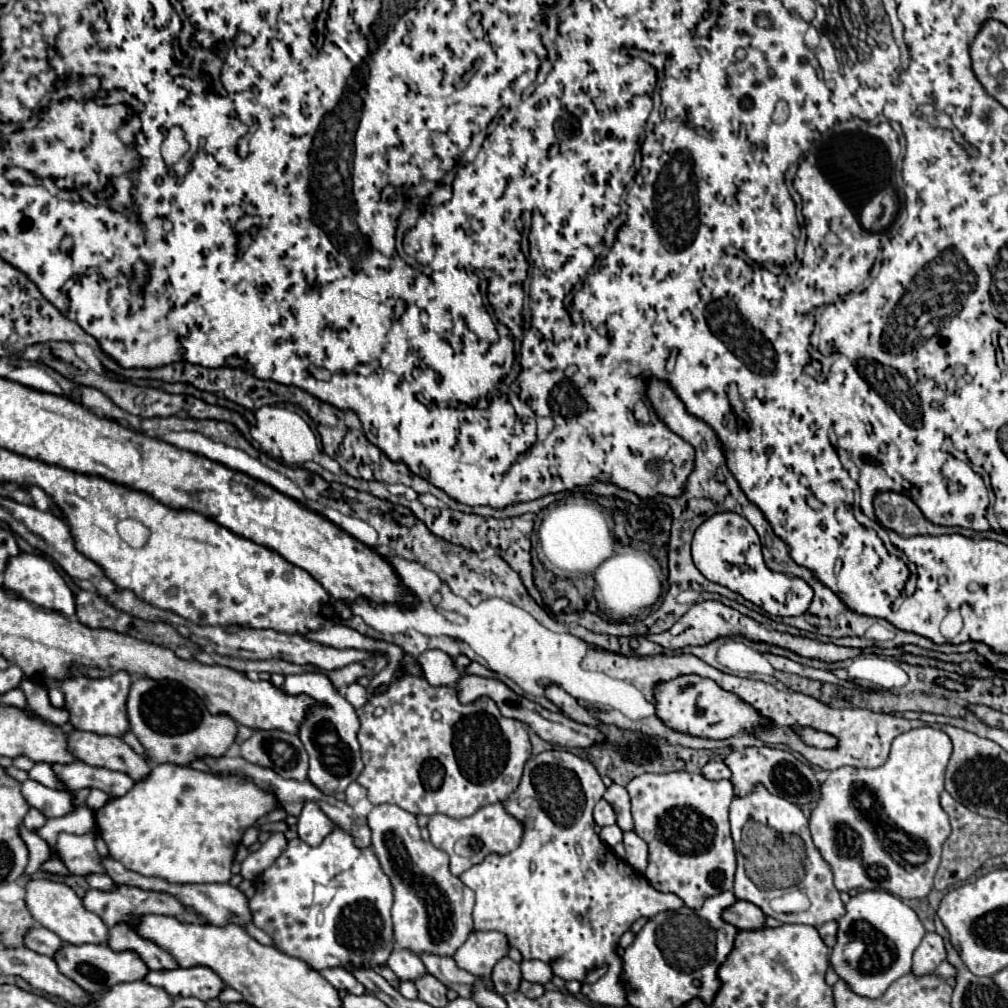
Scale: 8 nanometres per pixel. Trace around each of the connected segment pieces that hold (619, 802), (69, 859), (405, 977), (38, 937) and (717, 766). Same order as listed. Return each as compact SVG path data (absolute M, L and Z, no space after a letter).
M611 784L603 796L615 810L617 814L617 826L627 832L627 830L633 830L633 818L631 818L631 802L629 802L629 794L623 786L617 786L617 784Z
M65 832L59 834L55 852L61 858L61 862L69 868L71 874L77 874L83 878L89 874L105 874L91 834L83 834L83 836L65 834Z
M393 950L389 958L389 968L397 974L403 982L415 982L423 974L427 974L427 968L423 966L421 958L409 950Z
M35 926L27 938L25 938L25 946L29 950L35 950L37 954L55 958L55 954L59 952L59 946L63 946L63 942L59 940L59 936L55 936L51 930L43 928L43 926Z
M707 762L707 764L701 768L701 774L703 774L707 780L721 780L721 778L729 778L729 776L731 776L729 768L727 768L723 762Z

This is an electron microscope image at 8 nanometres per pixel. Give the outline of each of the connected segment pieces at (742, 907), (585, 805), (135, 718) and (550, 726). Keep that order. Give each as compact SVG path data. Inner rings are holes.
M737 900L731 908L723 912L723 918L737 926L739 930L761 930L765 928L765 914L751 902Z
M549 750L549 752L543 752L543 754L537 754L533 756L527 766L525 766L525 772L523 772L523 778L521 778L521 784L519 788L505 800L505 810L509 814L513 814L515 818L523 820L525 822L525 834L523 834L523 840L519 844L517 850L513 850L511 854L507 856L497 856L497 854L489 854L485 858L485 862L469 868L467 872L463 872L459 878L465 886L469 886L473 892L475 892L475 910L473 910L473 922L475 922L475 930L497 930L497 932L503 932L507 938L509 938L509 944L513 948L517 948L523 958L527 960L541 960L541 962L551 962L551 968L553 968L553 974L563 978L563 980L579 980L583 984L583 994L591 1000L591 1002L597 1002L597 1004L603 1004L603 1006L625 1006L627 1000L625 1000L625 988L623 984L619 984L619 974L621 974L621 958L615 954L615 948L617 948L617 942L621 938L623 932L627 932L631 928L631 924L639 918L647 918L647 916L655 916L659 912L665 912L665 910L677 910L683 906L683 902L679 900L679 896L675 894L665 894L665 892L657 892L651 884L647 884L647 878L633 870L625 860L617 858L615 852L603 844L597 836L597 832L593 830L595 828L595 822L593 822L593 806L601 800L605 792L605 786L601 782L601 776L597 774L595 766L589 762L589 760L581 760L577 756L573 756L571 752L567 750ZM601 964L607 964L609 970L605 976L601 976L595 984L587 984L585 982L585 976L591 968L597 968Z
M137 678L127 696L127 718L131 732L143 744L145 754L153 764L189 766L191 762L207 756L221 758L227 754L237 736L237 724L233 718L225 714L209 714L203 700L193 690L187 690L179 682L171 680L157 682Z
M463 674L459 678L459 682L455 684L455 688L457 688L457 694L459 694L459 702L469 704L469 702L475 702L481 696L487 696L487 698L491 698L499 706L499 710L501 710L501 714L505 718L513 718L513 720L519 720L519 722L527 724L539 738L543 738L545 742L549 742L553 746L561 746L561 748L591 748L591 746L595 746L595 742L603 742L603 732L601 730L597 730L593 726L583 726L583 724L567 718L561 712L559 714L553 714L553 712L541 708L539 704L527 700L525 696L515 694L513 690L509 690L497 678L483 678L483 676Z

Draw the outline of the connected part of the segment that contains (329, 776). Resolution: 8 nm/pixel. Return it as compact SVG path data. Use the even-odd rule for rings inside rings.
M305 672L295 676L285 676L283 690L287 694L307 694L315 698L317 702L325 704L321 708L311 708L305 722L299 728L299 738L309 754L309 780L313 786L323 790L323 794L335 794L345 792L351 782L357 780L357 776L363 772L361 762L361 750L357 742L357 730L359 720L355 714L355 708L337 694L337 690L331 686L329 678L319 672Z

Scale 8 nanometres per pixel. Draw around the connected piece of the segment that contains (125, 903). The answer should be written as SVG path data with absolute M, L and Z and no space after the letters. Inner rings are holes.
M117 886L117 890L109 892L109 894L99 892L99 890L89 890L83 898L83 904L87 910L99 914L99 918L107 926L115 926L117 922L135 922L135 916L141 916L141 914L167 914L167 916L177 916L183 922L201 922L201 918L193 910L187 910L177 898L173 898L169 894L147 892L147 890L139 890L139 888L129 888L129 886Z

